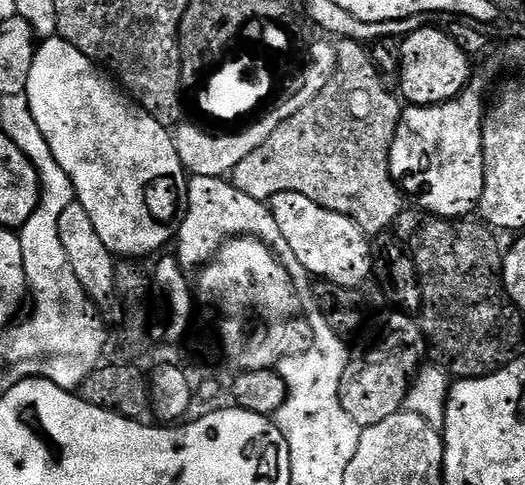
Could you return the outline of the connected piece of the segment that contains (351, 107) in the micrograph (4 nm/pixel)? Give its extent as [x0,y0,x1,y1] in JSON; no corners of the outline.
[230,39,406,237]

